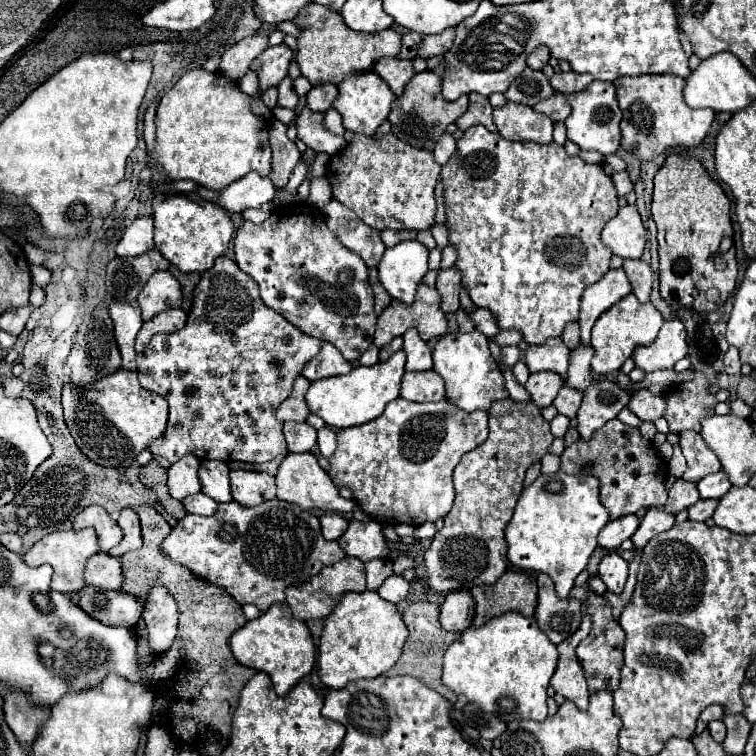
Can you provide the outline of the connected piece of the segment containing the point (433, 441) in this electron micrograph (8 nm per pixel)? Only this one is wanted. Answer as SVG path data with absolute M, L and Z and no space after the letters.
M396 398L394 402L390 402L386 406L386 410L382 412L380 418L372 420L372 422L366 422L362 426L354 426L354 428L348 428L348 430L338 430L336 432L336 452L328 458L330 462L330 480L334 482L334 486L338 488L348 488L352 494L354 494L354 500L356 504L362 508L364 514L368 514L372 520L380 522L380 524L412 524L412 526L420 526L424 522L436 522L440 516L446 516L452 508L452 502L454 502L454 482L452 482L452 474L454 474L454 468L458 466L458 462L462 460L464 454L476 450L488 436L488 412L462 412L458 408L454 408L452 404L446 404L446 400L438 402L438 404L410 404L408 400L402 400L402 398Z

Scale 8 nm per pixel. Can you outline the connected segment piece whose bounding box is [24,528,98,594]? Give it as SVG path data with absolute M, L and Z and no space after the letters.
M92 528L86 530L68 530L68 532L54 532L48 534L46 538L42 538L40 542L36 542L26 554L24 554L24 562L28 566L42 566L42 564L50 564L54 568L52 574L52 584L50 590L52 592L62 592L62 594L72 594L84 588L84 564L86 560L98 552L98 540L96 540L96 532Z

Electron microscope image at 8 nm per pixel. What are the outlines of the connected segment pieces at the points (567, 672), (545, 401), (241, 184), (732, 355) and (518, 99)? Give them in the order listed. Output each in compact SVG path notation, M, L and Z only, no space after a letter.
M586 612L582 614L582 624L578 628L578 632L574 632L574 636L566 638L562 644L558 644L558 666L556 672L550 680L550 686L554 688L554 692L558 696L562 696L564 700L574 702L580 710L588 708L588 690L586 690L586 680L584 680L584 672L578 664L576 658L576 646L588 636L590 632L590 618L586 616Z
M538 372L538 374L530 374L524 388L530 392L532 402L538 408L546 408L558 396L558 390L562 388L562 384L564 384L562 376L558 376L554 372Z
M250 172L242 180L220 190L218 200L214 204L220 206L224 212L234 214L234 212L242 212L246 208L258 208L258 206L270 202L274 192L276 192L276 188L268 178L262 178L254 172Z
M734 346L728 348L726 356L724 356L724 366L726 366L726 374L728 376L736 376L740 374L740 368L742 368L742 362L738 358L738 350Z
M524 68L524 72L520 76L516 76L516 80L510 84L510 88L506 90L506 98L510 102L516 104L524 104L524 106L534 106L544 98L554 96L556 90L550 86L548 78L542 72L534 72L532 68Z

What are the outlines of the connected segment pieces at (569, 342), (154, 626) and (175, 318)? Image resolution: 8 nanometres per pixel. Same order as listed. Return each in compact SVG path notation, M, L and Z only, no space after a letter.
M570 322L570 324L564 326L562 340L564 340L564 344L566 344L570 350L580 344L580 332L578 332L578 324L576 324L576 322Z
M152 588L142 614L148 626L148 640L156 652L164 652L172 646L178 624L178 610L174 598L164 588Z
M166 310L162 314L154 316L152 320L144 322L144 326L140 328L138 338L136 338L136 350L142 352L154 334L172 334L172 332L182 330L184 324L186 324L184 310Z

